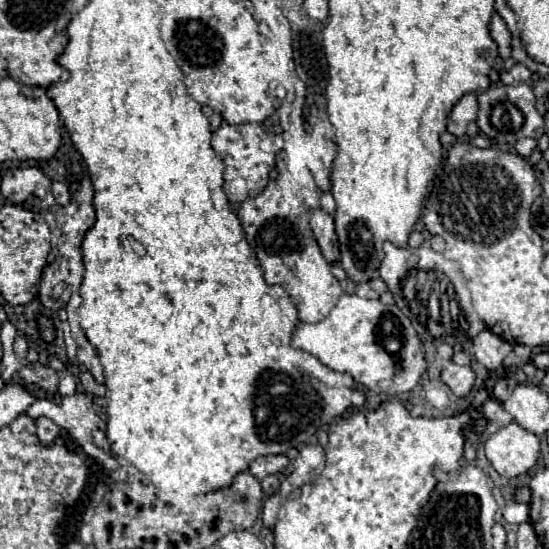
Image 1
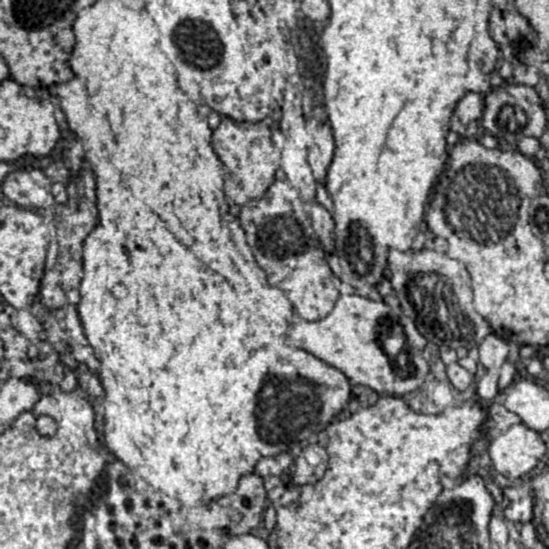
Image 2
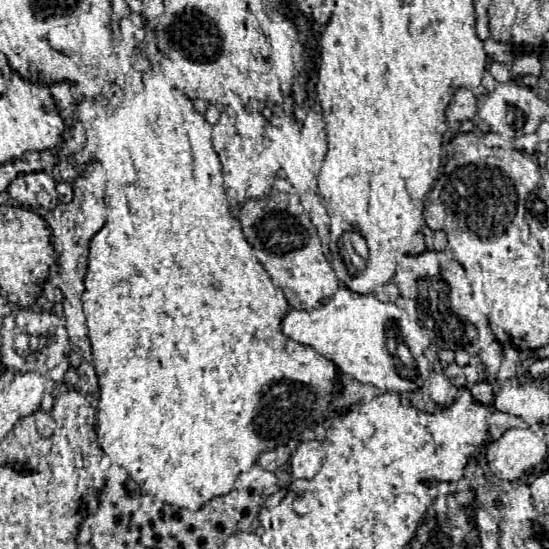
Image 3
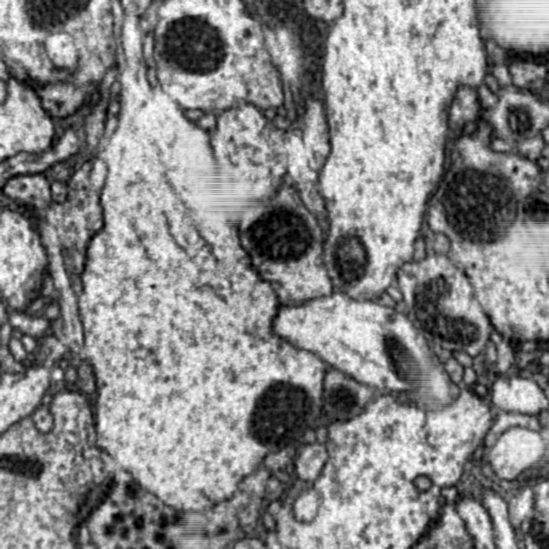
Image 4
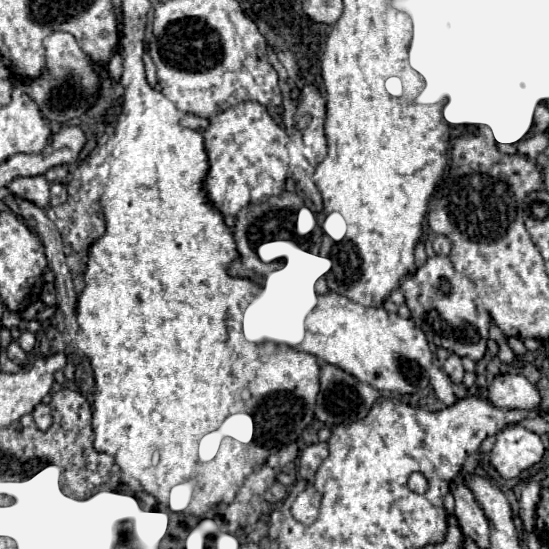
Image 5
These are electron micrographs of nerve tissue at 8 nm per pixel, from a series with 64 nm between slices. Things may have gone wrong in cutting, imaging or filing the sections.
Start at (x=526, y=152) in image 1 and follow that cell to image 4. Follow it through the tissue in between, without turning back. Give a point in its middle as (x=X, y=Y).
(x=532, y=149)

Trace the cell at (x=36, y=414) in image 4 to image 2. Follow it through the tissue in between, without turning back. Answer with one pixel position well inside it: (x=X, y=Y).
(x=46, y=426)

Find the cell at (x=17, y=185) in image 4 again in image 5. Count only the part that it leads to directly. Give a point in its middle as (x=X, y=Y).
(x=36, y=190)

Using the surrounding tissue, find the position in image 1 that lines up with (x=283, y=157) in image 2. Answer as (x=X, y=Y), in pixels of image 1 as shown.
(x=283, y=157)

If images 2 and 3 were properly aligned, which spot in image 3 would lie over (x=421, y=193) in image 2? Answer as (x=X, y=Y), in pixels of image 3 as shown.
(x=418, y=190)

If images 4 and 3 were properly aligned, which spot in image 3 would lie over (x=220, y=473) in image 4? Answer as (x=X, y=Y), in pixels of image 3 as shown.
(x=217, y=471)

